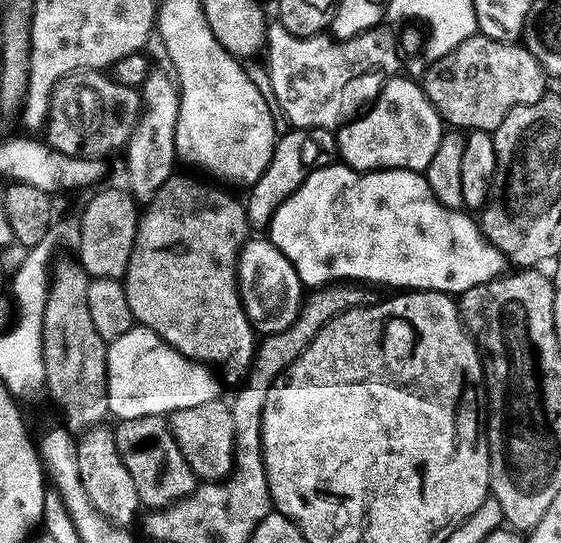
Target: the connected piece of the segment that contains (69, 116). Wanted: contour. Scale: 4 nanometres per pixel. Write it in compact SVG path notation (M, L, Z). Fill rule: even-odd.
M81 69L78 73L66 75L54 87L46 141L55 152L67 157L105 159L127 146L141 112L142 93L139 88L123 86L104 71Z

